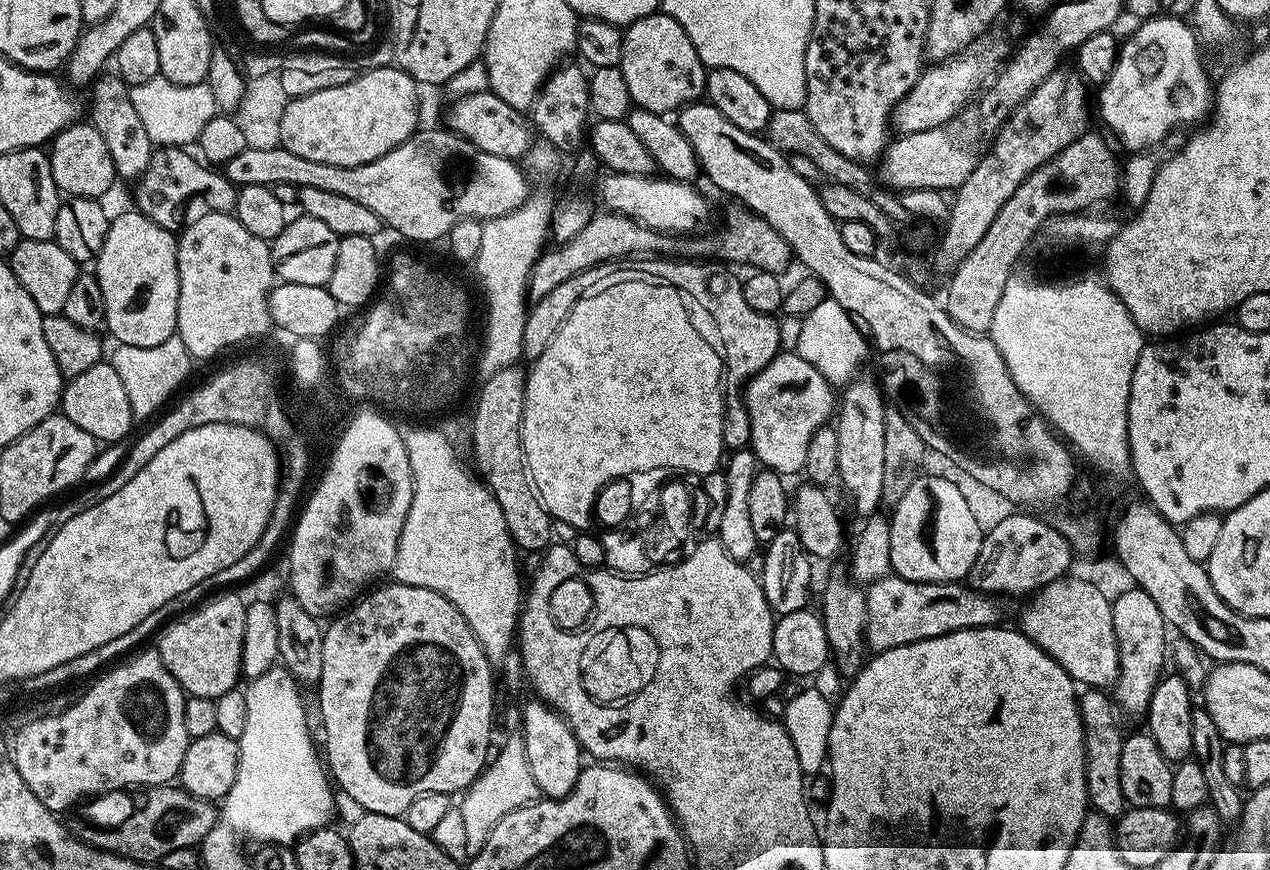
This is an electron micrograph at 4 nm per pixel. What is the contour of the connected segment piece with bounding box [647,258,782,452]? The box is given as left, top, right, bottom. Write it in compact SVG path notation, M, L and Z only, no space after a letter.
M652 258L647 261L649 277L655 278L657 283L664 283L679 288L685 297L702 302L715 321L718 334L718 348L721 360L724 363L720 376L721 391L724 393L724 424L723 440L729 451L743 451L750 443L750 418L747 401L743 396L744 387L768 365L775 356L780 355L780 324L775 315L754 310L742 298L740 276L737 273L727 272L720 264L695 264L692 260L672 260L676 258Z

